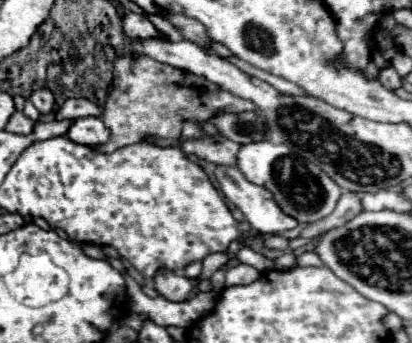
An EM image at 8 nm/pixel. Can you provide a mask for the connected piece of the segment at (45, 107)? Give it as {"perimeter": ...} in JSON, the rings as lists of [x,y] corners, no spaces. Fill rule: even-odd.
{"perimeter":[[[34,90],[34,94],[30,96],[30,102],[42,112],[48,114],[54,110],[54,94],[50,90]]]}

